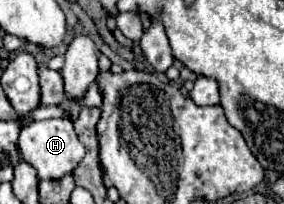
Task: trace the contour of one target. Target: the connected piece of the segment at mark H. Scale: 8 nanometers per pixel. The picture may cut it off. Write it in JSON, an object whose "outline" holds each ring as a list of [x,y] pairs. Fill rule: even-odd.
{"outline":[[[46,119],[34,125],[28,125],[20,133],[18,147],[20,147],[22,159],[36,169],[40,181],[42,179],[62,179],[64,175],[72,173],[86,155],[86,149],[76,137],[70,119]]]}

